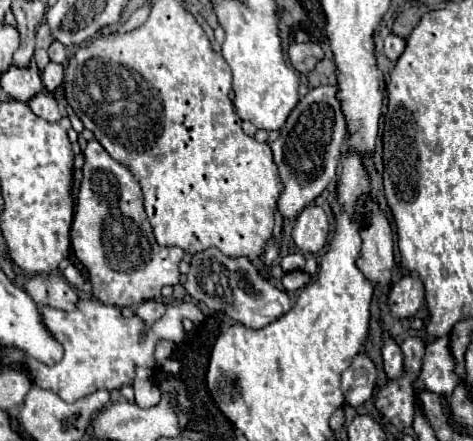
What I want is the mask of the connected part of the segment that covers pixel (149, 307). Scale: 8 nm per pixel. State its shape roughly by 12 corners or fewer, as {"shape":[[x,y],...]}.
{"shape":[[145,300],[137,306],[137,316],[149,326],[165,312],[159,300]]}

